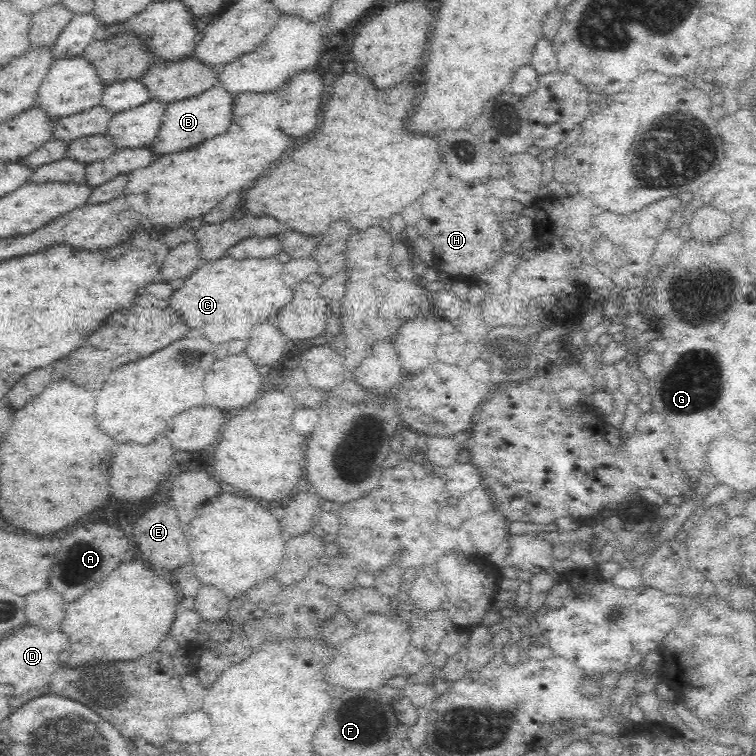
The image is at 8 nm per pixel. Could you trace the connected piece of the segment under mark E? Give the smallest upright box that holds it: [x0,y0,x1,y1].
[134,504,188,568]

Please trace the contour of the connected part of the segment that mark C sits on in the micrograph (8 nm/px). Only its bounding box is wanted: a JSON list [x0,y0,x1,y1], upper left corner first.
[170,254,293,344]

